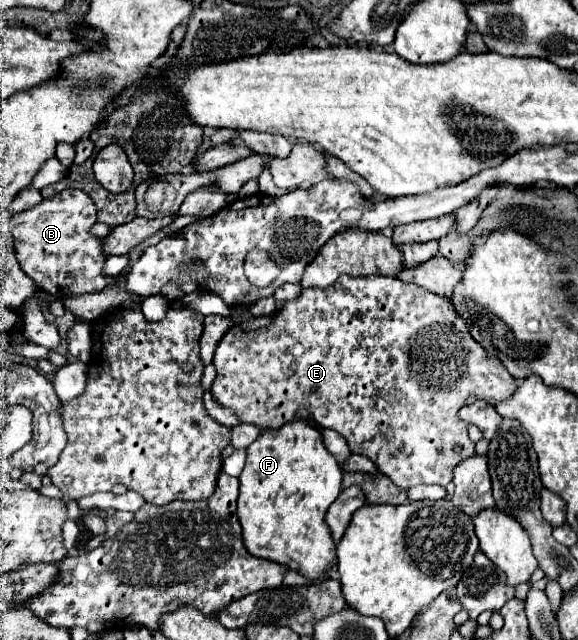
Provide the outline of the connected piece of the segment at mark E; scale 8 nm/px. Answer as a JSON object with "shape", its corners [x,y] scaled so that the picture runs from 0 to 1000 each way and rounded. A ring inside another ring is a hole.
{"shape":[[[590,433],[573,452],[524,452],[521,461],[507,470],[497,470],[486,486],[462,495],[434,495],[400,511],[400,517],[389,520],[389,527],[375,539],[369,570],[375,577],[375,589],[369,595],[365,617],[382,636],[400,639],[417,661],[438,661],[448,670],[483,670],[497,658],[510,655],[514,645],[514,652],[542,658],[552,667],[583,673],[590,683],[597,683],[611,708],[638,714],[652,727],[656,739],[670,742],[694,764],[708,764],[718,758],[763,758],[763,761],[777,758],[787,727],[822,711],[822,695],[808,680],[808,664],[801,664],[801,658],[791,655],[791,642],[801,636],[804,623],[829,620],[853,633],[863,627],[877,627],[894,611],[894,592],[870,573],[870,567],[856,555],[846,555],[818,530],[808,502],[787,486],[777,467],[753,464],[753,458],[728,452],[725,445],[697,442],[687,433],[628,433],[628,436]],[[787,695],[798,695],[801,705],[787,708],[784,705]]]}

